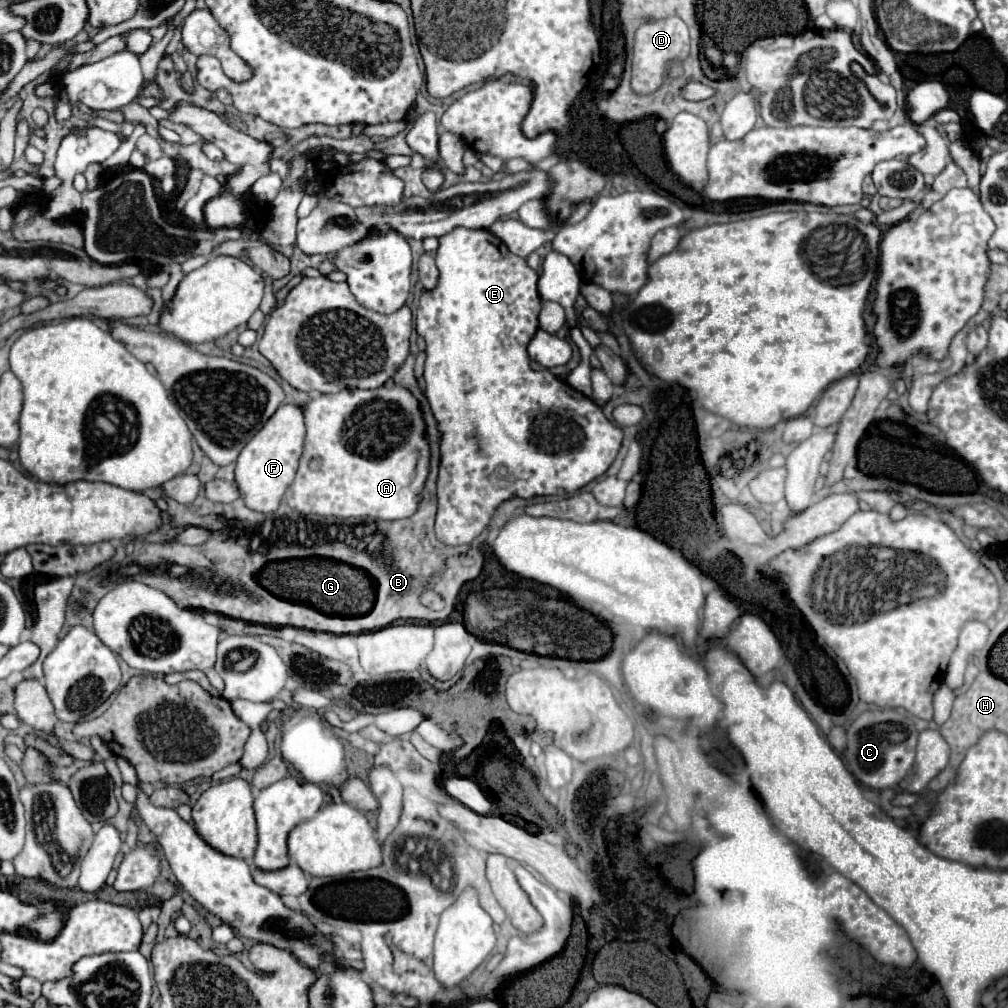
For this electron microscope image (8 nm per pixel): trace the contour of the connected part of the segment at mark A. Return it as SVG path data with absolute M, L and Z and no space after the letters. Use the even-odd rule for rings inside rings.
M380 386L376 390L344 390L338 394L320 394L316 398L312 398L306 406L304 406L304 418L306 418L306 440L304 440L304 452L300 456L300 466L296 472L294 482L288 486L284 500L298 512L302 514L318 514L318 516L338 516L338 518L374 518L374 520L398 520L398 518L408 518L410 514L414 514L416 506L418 506L418 498L424 486L426 478L426 460L428 460L428 442L424 436L424 420L422 420L422 412L418 408L416 398L400 386Z

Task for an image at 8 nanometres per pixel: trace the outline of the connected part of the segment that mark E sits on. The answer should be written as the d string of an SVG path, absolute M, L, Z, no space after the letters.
M458 228L452 230L450 234L440 238L440 246L436 250L436 266L440 270L440 280L438 286L430 292L424 292L420 302L418 302L418 312L416 312L416 332L426 340L426 364L424 364L424 396L428 398L428 404L432 408L434 420L438 422L438 430L442 434L440 438L440 468L438 468L438 482L436 482L436 496L438 496L438 514L436 514L436 538L442 544L448 546L460 546L460 544L470 544L474 538L478 538L490 524L496 508L510 500L510 498L536 498L536 496L562 496L562 494L572 494L604 474L608 466L614 462L618 448L622 444L622 430L608 422L602 408L590 400L584 398L578 390L574 390L570 384L558 380L549 369L532 370L530 360L526 354L526 344L538 330L538 312L542 308L542 298L538 294L536 282L538 282L538 272L528 268L524 258L518 258L512 254L500 238L490 234L488 230L468 230L468 228Z

